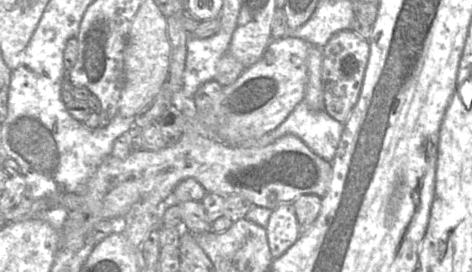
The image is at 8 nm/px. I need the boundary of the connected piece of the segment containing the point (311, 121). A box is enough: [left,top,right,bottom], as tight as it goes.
[268,101,344,163]

